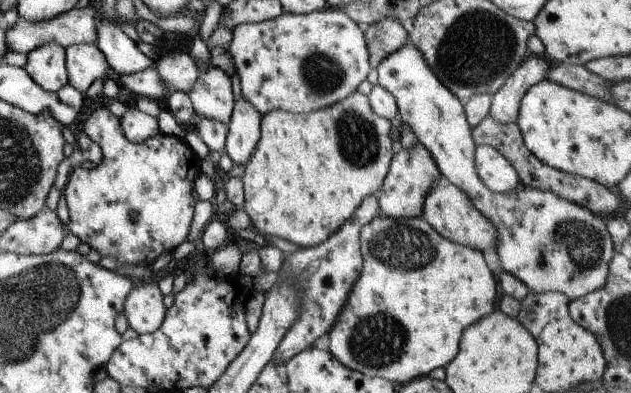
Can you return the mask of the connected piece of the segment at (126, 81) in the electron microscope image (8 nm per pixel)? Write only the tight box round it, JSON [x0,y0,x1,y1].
[115,67,167,100]

